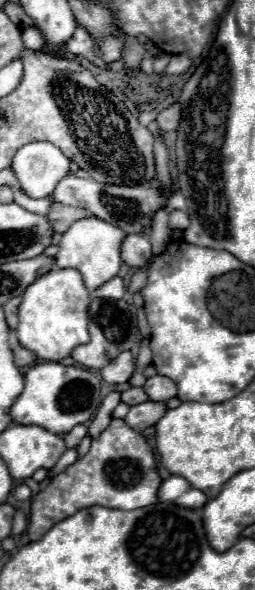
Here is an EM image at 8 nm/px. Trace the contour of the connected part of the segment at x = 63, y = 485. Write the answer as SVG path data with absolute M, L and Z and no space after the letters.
M112 419L110 425L92 441L90 451L76 463L68 465L62 473L54 475L46 489L42 489L30 507L30 541L40 539L58 521L74 515L80 509L102 505L110 509L140 509L156 501L160 475L156 461L146 439L132 431L122 419Z

